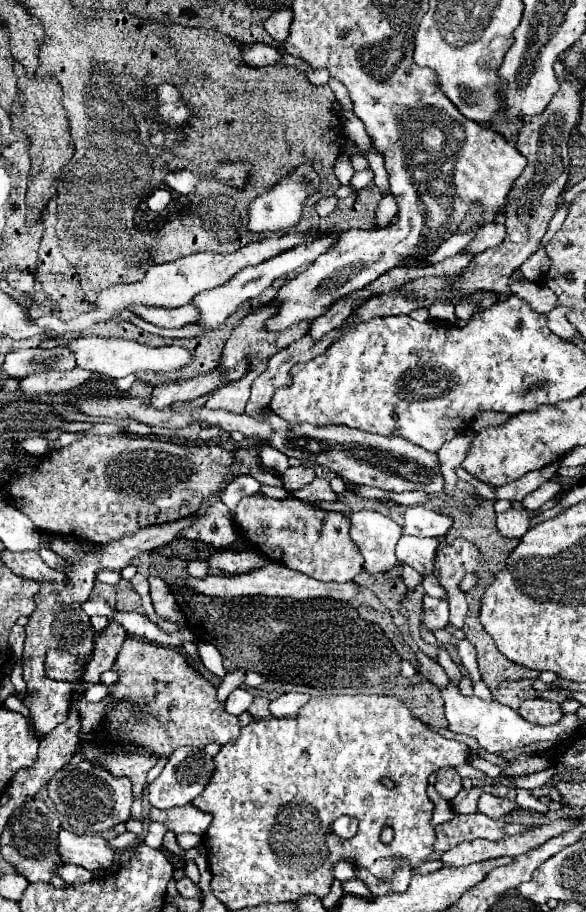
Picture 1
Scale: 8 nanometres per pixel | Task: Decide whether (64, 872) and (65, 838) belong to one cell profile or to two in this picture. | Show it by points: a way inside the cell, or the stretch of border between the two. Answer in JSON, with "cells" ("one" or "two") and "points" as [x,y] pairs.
{"cells":"two","points":[[63,865],[69,864],[81,866],[82,868],[86,868],[86,870],[93,871],[96,873]]}

